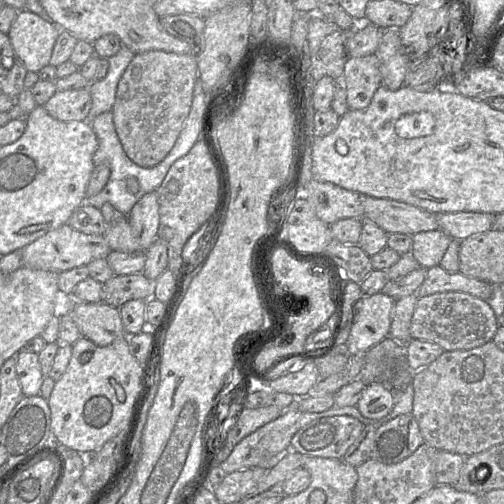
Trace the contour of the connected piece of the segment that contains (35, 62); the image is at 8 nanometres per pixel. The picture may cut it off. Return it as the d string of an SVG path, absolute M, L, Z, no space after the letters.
M19 10L8 32L14 52L27 71L38 72L50 65L60 29L52 22L27 10Z

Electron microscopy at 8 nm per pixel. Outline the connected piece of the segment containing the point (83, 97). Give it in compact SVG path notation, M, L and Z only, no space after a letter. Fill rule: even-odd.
M89 88L57 91L43 106L53 118L62 121L88 121L92 108Z

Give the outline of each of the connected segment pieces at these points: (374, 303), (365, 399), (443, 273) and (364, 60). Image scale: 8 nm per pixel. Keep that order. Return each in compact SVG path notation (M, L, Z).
M383 292L360 299L345 344L348 355L365 353L389 336L394 302L395 299Z
M382 384L366 385L356 406L365 418L380 420L394 406L394 391Z
M434 266L427 269L426 277L414 293L418 298L440 292L464 292L487 301L493 286L486 281L468 277L460 273L450 273L442 267Z
M375 54L349 57L344 65L344 83L350 110L366 108L382 85L379 61Z

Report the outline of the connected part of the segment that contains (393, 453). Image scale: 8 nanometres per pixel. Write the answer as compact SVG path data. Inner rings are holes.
M402 414L378 426L370 458L385 464L400 462L423 444L413 415Z

